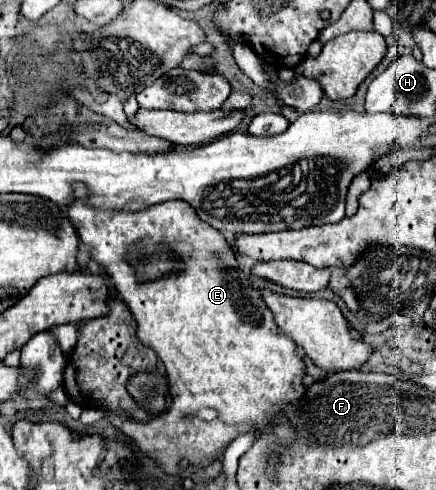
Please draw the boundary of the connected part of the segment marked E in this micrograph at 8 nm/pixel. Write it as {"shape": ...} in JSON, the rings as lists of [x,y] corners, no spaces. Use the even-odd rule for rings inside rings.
{"shape":[[[73,183],[73,201],[67,205],[67,213],[81,241],[89,247],[91,259],[105,269],[113,287],[133,313],[133,319],[137,321],[137,339],[153,349],[167,369],[171,391],[175,391],[171,409],[163,417],[147,423],[129,421],[121,425],[121,431],[133,437],[149,457],[157,459],[163,471],[171,473],[173,463],[179,463],[181,459],[189,459],[193,465],[209,465],[217,451],[229,445],[239,433],[245,433],[255,425],[259,425],[261,431],[265,425],[273,423],[287,403],[301,399],[305,393],[305,371],[301,357],[295,353],[295,343],[279,333],[273,313],[263,303],[259,291],[245,279],[245,271],[239,267],[223,233],[201,221],[187,201],[163,201],[141,211],[97,209],[89,205],[89,191],[85,185]],[[163,247],[173,253],[177,271],[153,281],[139,281],[137,269],[127,261],[127,255],[143,249],[145,255],[141,255],[141,259],[147,259],[157,255]]]}

